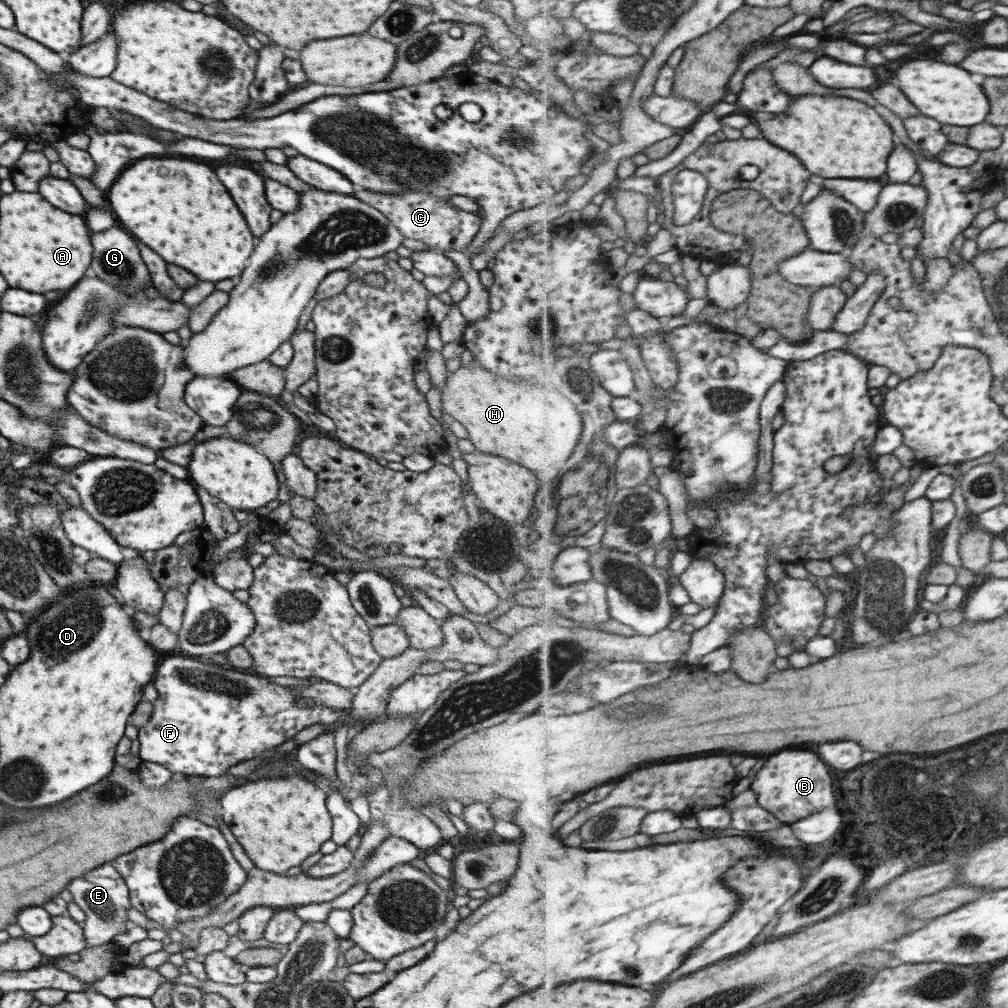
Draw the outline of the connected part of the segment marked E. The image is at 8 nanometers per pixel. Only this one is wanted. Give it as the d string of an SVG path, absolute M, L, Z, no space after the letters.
M107 862L92 869L73 878L65 888L72 896L72 901L85 913L82 933L86 948L109 943L117 933L124 933L129 922L125 911L131 907L128 888L113 865Z

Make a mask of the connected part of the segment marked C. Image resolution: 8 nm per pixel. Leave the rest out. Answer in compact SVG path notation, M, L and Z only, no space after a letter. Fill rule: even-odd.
M356 188L352 196L379 211L401 236L421 240L423 244L433 249L463 252L481 226L481 217L475 212L461 211L449 203L449 198L444 199L433 194L407 190L405 194L401 192L398 195L386 195Z

